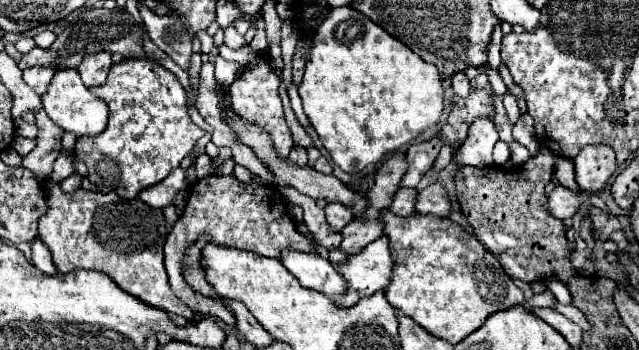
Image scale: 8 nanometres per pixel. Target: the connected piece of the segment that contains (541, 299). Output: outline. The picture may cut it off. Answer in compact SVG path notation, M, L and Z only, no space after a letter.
M547 289L547 291L543 291L543 293L539 293L539 295L533 295L529 301L525 301L525 307L527 309L531 309L531 307L555 307L555 295Z

